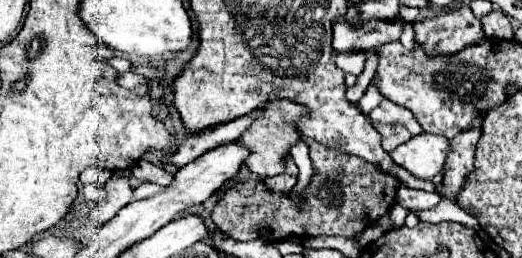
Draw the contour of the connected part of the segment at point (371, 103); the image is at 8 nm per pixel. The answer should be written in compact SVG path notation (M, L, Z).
M369 85L369 89L367 89L367 93L359 99L359 111L361 113L365 113L365 115L369 115L371 113L371 109L375 109L381 101L383 101L385 97L375 89L375 85Z

